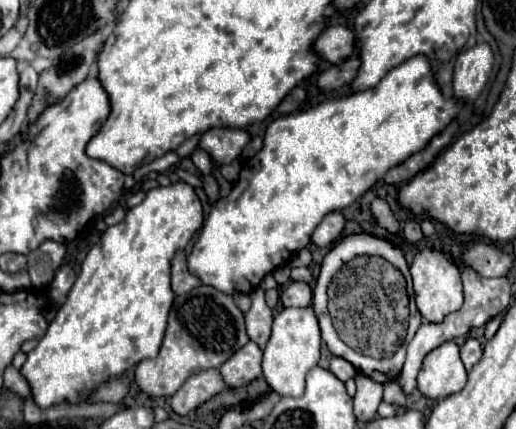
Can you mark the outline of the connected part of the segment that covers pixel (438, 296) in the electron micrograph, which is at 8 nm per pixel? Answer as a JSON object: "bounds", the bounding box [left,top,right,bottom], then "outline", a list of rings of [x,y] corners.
{"bounds":[410,248,462,322],"outline":[[[424,248],[414,256],[414,262],[410,266],[412,284],[414,284],[414,298],[418,312],[422,314],[422,320],[426,322],[442,322],[446,314],[452,314],[462,306],[462,282],[460,282],[460,270],[454,264],[452,256],[446,252],[438,252],[432,248]]]}

